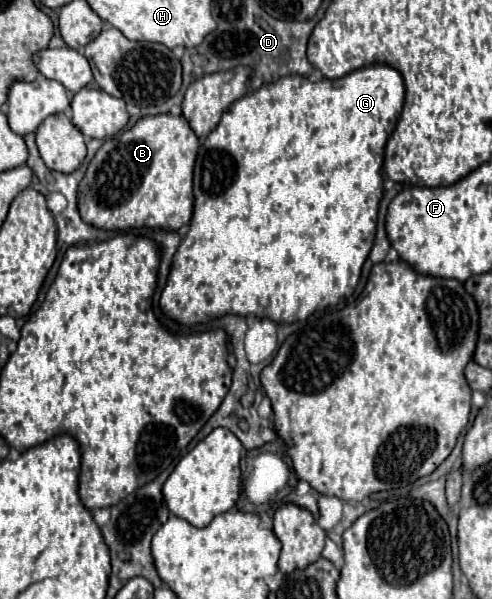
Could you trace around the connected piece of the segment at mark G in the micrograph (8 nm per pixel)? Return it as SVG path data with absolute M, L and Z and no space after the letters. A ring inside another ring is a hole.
M374 63L356 69L340 79L322 79L318 83L302 75L288 75L278 79L276 83L262 85L260 89L246 93L242 99L234 101L224 111L218 127L206 137L206 141L198 151L198 159L194 167L194 215L190 221L190 231L186 233L186 237L182 239L174 255L172 271L160 297L162 311L184 325L206 323L226 313L244 315L244 317L246 315L268 317L276 323L294 323L298 319L306 319L318 309L336 305L344 295L350 297L360 281L362 265L368 259L368 253L374 245L378 205L384 195L384 185L382 185L384 147L400 117L404 105L404 91L406 91L404 79L394 67L384 63Z

